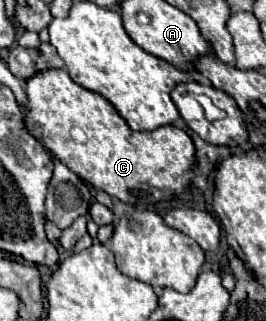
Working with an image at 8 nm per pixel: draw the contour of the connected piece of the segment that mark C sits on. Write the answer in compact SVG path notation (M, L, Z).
M47 70L41 74L35 74L31 80L25 82L27 92L27 108L25 124L27 130L41 140L41 144L61 162L65 162L81 180L91 184L97 190L105 190L109 196L129 202L133 206L143 204L157 204L161 200L185 200L191 196L191 180L195 176L197 156L195 156L195 144L189 138L189 134L173 124L161 126L151 132L135 132L129 128L125 118L115 110L115 106L105 100L101 94L87 90L79 84L75 84L67 70Z

